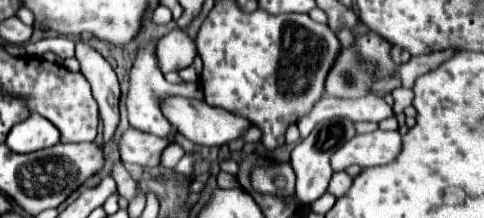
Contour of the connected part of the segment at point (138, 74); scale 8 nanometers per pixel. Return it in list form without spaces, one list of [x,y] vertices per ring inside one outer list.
[[[146,43],[144,47],[138,49],[138,55],[134,59],[132,71],[130,71],[130,91],[128,91],[128,99],[126,99],[126,107],[128,107],[128,119],[130,125],[138,131],[146,131],[146,133],[154,133],[158,137],[168,137],[170,135],[170,123],[168,119],[162,115],[160,111],[160,99],[166,95],[182,95],[182,97],[196,97],[202,99],[202,89],[198,83],[194,85],[172,85],[164,79],[162,71],[158,71],[158,61],[154,55],[154,47],[156,43]]]

